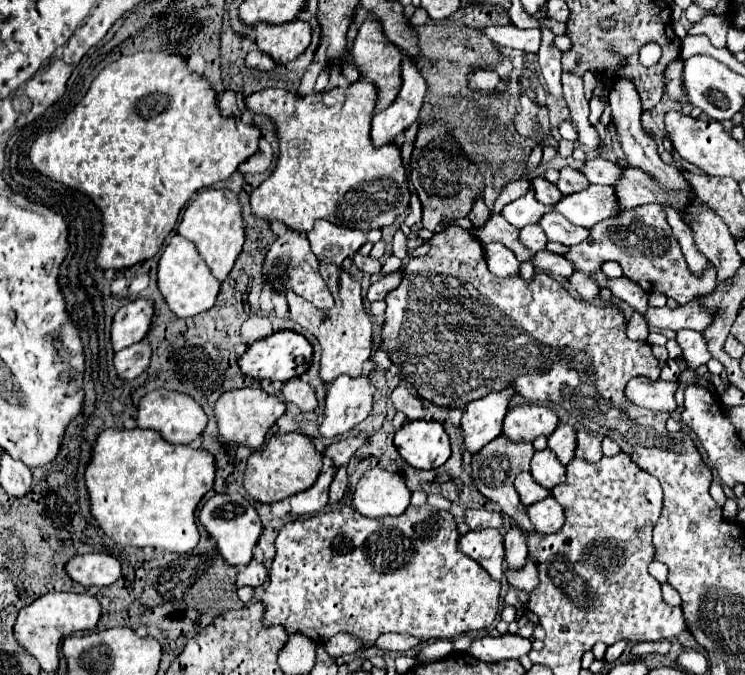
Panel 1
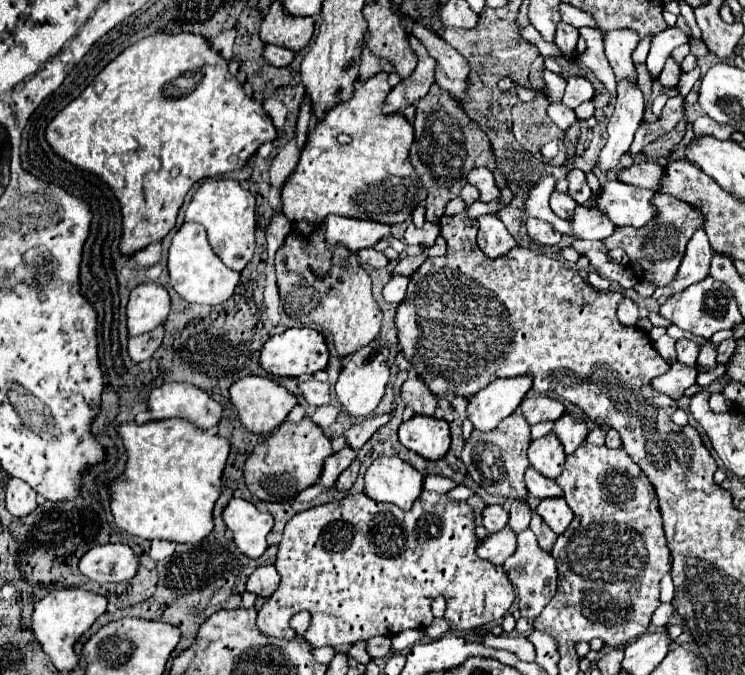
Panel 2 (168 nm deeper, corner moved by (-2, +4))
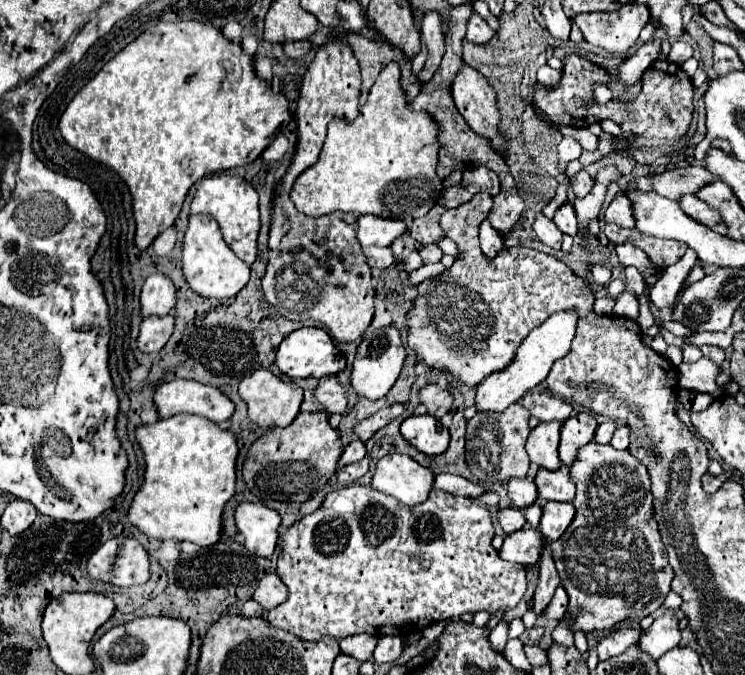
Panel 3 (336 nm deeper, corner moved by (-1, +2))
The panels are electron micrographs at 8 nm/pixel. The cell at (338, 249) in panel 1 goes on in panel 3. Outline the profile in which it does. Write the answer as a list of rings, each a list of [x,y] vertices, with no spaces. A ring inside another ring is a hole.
[[[367,214],[357,217],[359,223],[359,243],[361,247],[389,247],[399,235],[407,231],[405,221],[389,221],[379,216]]]

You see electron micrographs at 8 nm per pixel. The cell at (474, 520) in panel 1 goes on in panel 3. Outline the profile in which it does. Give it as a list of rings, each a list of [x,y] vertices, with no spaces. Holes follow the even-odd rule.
[[[515,507],[501,509],[499,511],[499,523],[501,523],[505,533],[515,533],[515,531],[519,531],[519,529],[523,529],[527,525],[523,511],[515,509]]]

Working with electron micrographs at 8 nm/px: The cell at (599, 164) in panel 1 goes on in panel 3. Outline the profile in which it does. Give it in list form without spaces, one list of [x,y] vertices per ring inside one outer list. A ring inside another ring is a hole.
[[[687,165],[687,167],[671,167],[661,175],[651,177],[653,189],[667,197],[667,199],[677,199],[687,193],[697,193],[697,189],[711,185],[713,181],[719,181],[719,177],[713,177],[705,167],[701,165]]]

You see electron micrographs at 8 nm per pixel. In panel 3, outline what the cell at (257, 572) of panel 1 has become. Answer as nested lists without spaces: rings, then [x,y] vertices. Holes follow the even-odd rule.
[[[269,573],[259,581],[259,585],[257,585],[255,593],[253,593],[253,599],[265,611],[271,611],[277,605],[281,605],[283,601],[287,601],[287,595],[289,595],[289,591],[285,589],[285,583],[281,581],[281,577],[277,573]]]

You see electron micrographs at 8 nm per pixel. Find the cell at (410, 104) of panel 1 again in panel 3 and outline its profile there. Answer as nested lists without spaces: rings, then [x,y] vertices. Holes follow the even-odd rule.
[[[427,11],[421,25],[423,25],[421,39],[425,41],[429,55],[427,55],[425,69],[417,75],[417,79],[427,83],[433,77],[433,73],[439,69],[441,57],[445,53],[445,29],[443,29],[443,17],[437,11]]]

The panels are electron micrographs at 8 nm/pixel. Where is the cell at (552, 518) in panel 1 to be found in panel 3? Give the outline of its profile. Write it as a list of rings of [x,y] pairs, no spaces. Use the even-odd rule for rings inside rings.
[[[549,501],[543,507],[543,517],[541,517],[541,523],[539,523],[539,531],[547,539],[555,541],[565,533],[565,529],[571,525],[573,517],[575,517],[575,507],[571,503]]]

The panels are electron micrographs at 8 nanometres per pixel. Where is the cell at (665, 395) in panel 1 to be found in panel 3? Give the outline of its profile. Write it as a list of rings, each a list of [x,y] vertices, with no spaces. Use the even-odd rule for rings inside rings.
[[[701,357],[695,363],[681,363],[677,367],[679,371],[679,387],[689,391],[701,391],[701,393],[715,393],[717,391],[717,375],[723,371],[713,361]]]

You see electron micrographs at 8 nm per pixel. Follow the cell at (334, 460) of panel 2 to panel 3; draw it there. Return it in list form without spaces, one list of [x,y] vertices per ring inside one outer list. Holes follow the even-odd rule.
[[[353,439],[353,441],[345,447],[345,451],[343,451],[341,459],[339,459],[339,465],[341,465],[341,467],[343,467],[343,465],[349,465],[351,461],[359,461],[359,459],[363,459],[365,455],[367,455],[365,443],[363,443],[361,439]]]

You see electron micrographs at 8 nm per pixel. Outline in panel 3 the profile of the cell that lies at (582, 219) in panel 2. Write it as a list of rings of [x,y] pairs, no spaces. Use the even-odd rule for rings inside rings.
[[[619,193],[619,197],[615,197],[609,203],[609,207],[605,211],[605,221],[615,223],[619,227],[635,227],[631,201],[629,201],[629,197],[625,197],[625,193]]]

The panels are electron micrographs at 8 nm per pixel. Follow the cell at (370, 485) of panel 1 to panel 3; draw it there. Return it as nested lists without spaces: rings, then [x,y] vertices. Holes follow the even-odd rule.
[[[387,455],[377,463],[371,487],[383,491],[403,505],[419,505],[429,497],[433,471],[421,467],[407,455]]]

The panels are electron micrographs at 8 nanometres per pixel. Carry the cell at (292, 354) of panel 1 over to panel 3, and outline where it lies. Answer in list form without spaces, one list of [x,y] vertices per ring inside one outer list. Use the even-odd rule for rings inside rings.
[[[303,327],[303,329],[297,329],[293,333],[289,333],[283,343],[279,345],[277,349],[277,359],[275,359],[277,367],[287,375],[287,377],[315,377],[315,379],[321,379],[321,377],[331,377],[331,375],[337,375],[345,369],[347,365],[347,357],[343,351],[339,351],[331,337],[323,331],[323,329],[317,329],[317,327]]]

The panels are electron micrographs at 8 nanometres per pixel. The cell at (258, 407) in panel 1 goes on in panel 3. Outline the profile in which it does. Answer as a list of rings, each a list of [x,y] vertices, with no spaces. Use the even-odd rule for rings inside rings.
[[[257,369],[255,373],[247,375],[239,383],[239,395],[249,407],[249,419],[259,427],[287,427],[299,415],[299,407],[303,401],[303,389],[293,381],[283,381],[281,377],[273,375],[269,369]]]

